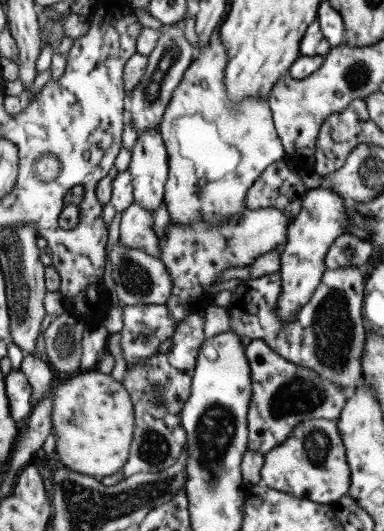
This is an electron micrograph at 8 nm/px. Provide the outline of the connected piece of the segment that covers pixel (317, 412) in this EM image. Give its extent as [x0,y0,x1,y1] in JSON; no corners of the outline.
[245,338,346,455]

